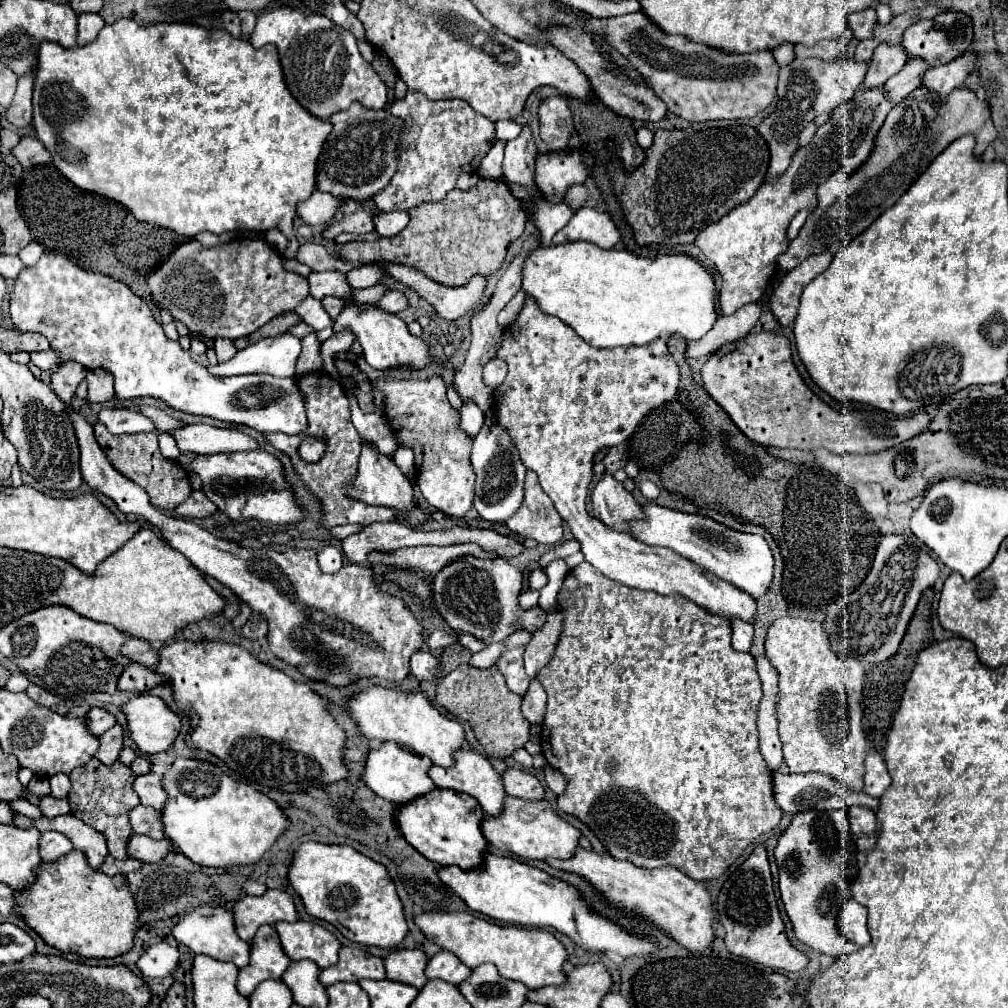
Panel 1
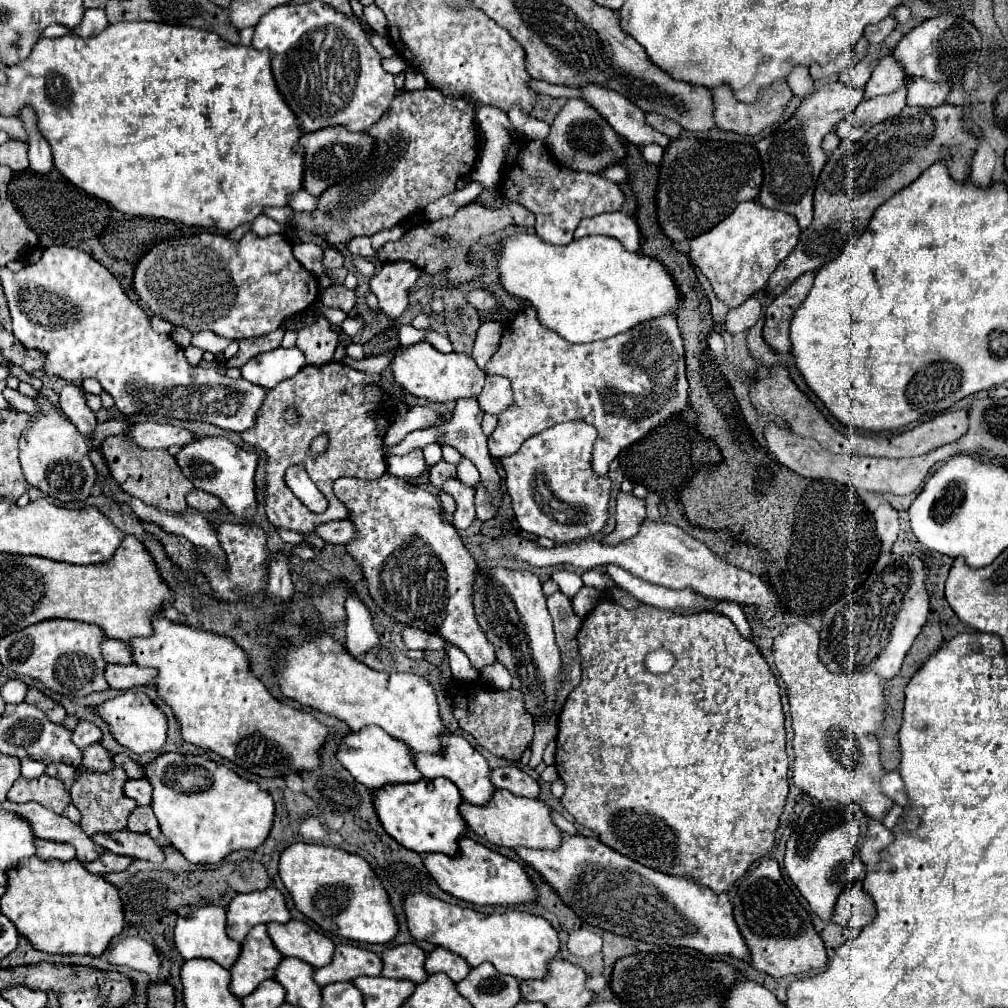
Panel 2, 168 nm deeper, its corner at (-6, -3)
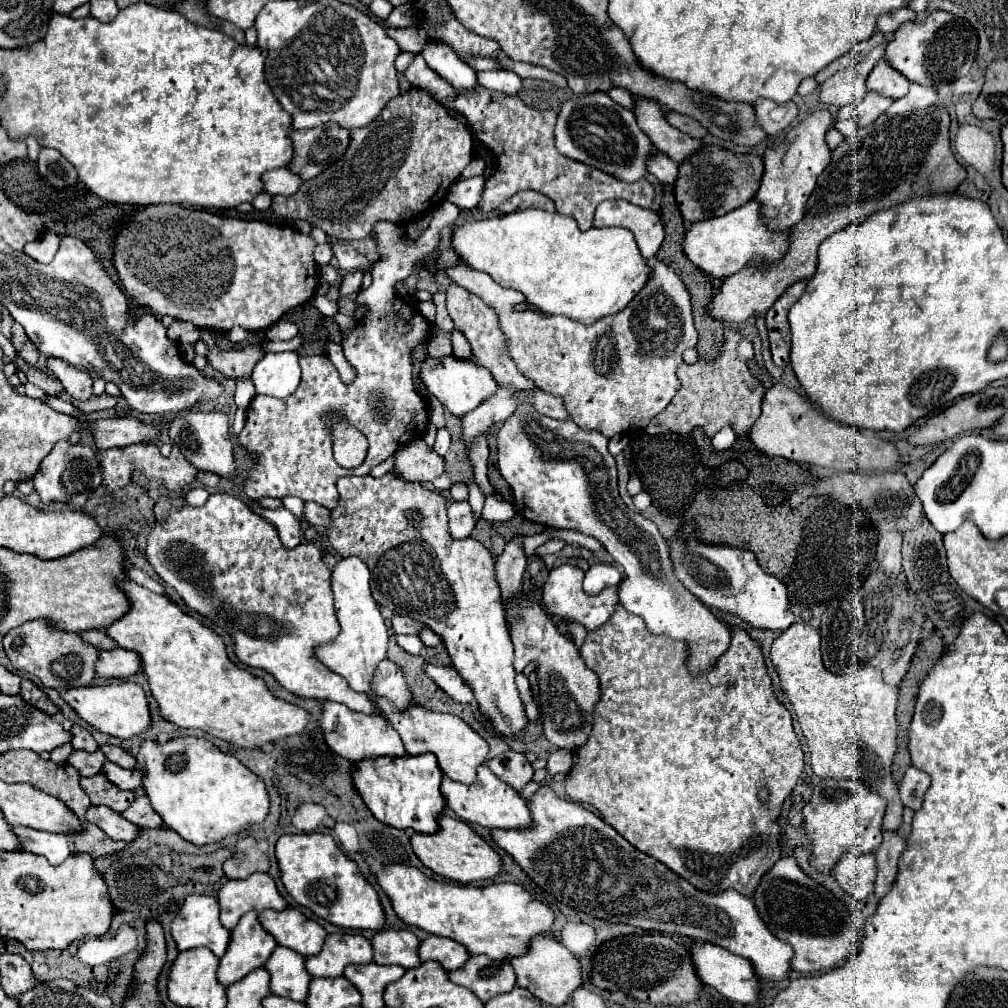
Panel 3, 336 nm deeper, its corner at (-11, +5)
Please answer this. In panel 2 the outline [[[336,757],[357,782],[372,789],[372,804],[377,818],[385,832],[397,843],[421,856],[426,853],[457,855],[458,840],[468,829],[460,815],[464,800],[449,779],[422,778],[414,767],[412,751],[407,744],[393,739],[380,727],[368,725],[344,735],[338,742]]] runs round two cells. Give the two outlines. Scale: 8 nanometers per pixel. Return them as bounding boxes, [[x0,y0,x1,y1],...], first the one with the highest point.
[[336,725,422,790],[372,777,468,857]]

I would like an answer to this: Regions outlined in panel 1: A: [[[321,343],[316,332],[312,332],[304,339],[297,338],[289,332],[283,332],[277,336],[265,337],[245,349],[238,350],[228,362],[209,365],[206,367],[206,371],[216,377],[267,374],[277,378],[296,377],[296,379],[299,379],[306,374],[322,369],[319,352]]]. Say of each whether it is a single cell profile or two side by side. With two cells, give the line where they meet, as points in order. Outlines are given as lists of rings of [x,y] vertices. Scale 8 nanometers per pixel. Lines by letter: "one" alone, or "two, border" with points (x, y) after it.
A: two, border (301, 339), (301, 351), (294, 363), (294, 376)

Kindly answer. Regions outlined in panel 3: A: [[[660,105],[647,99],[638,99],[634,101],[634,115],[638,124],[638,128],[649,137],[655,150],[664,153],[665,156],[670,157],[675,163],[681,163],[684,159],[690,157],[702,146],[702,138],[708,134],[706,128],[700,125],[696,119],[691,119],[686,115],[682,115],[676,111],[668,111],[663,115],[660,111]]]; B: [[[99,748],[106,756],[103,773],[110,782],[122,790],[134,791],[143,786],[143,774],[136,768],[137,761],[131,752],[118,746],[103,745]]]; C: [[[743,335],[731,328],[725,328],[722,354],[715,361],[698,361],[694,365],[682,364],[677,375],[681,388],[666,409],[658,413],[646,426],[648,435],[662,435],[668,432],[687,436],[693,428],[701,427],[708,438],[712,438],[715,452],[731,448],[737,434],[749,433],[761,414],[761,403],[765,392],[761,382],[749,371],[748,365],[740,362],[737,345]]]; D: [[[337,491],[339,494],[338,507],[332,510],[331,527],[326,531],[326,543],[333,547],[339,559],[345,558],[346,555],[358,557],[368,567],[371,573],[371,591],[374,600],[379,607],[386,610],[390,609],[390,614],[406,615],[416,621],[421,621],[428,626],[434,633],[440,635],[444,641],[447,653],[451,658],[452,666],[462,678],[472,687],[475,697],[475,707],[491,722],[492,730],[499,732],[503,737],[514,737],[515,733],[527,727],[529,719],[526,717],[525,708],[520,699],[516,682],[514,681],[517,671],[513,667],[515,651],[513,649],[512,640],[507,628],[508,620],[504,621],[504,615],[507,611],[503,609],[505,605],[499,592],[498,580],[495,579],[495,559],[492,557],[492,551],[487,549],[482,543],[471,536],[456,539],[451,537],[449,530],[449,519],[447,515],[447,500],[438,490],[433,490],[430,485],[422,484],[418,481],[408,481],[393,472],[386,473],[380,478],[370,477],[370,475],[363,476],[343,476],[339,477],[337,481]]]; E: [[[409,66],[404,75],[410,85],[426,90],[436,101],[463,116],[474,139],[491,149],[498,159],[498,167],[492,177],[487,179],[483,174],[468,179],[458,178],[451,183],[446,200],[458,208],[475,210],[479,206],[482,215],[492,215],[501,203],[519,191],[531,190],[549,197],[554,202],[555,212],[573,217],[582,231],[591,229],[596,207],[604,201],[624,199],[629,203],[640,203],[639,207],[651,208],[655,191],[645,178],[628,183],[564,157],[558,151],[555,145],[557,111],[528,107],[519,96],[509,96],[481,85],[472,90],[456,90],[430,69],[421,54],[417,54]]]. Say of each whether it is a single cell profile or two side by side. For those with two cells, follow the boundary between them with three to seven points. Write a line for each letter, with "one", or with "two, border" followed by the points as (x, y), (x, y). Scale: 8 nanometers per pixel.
A: two, border (665, 115), (664, 118), (670, 124), (693, 138), (701, 140)
B: two, border (106, 760), (110, 760), (124, 768), (135, 768)
C: two, border (737, 433), (727, 423), (711, 437)
D: one
E: two, border (487, 179), (481, 198), (478, 201), (479, 205)

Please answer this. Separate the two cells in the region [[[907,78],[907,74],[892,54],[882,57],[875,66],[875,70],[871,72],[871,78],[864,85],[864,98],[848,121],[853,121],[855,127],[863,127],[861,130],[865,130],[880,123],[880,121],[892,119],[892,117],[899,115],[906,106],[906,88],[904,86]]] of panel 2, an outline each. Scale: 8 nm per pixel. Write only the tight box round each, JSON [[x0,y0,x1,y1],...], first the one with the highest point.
[[864,54,907,99],[849,86,906,128]]

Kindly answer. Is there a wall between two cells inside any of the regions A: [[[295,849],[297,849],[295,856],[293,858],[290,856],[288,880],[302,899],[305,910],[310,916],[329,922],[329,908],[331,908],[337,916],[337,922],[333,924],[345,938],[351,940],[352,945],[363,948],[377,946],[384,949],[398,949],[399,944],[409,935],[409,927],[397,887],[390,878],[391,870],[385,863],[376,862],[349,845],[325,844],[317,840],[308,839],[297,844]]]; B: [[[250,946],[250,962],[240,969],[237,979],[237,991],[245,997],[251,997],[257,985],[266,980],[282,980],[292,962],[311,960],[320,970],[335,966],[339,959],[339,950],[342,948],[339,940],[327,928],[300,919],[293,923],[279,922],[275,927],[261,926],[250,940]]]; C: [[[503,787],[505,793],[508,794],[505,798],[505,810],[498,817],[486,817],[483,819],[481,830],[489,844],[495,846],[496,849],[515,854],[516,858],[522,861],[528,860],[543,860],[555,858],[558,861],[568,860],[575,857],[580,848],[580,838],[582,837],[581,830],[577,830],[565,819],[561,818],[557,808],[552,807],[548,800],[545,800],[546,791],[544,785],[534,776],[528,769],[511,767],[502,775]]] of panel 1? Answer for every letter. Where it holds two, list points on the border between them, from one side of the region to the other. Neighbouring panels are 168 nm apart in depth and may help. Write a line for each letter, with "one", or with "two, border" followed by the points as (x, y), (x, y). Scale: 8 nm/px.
A: one
B: two, border (275, 927), (274, 929), (282, 950), (292, 961)
C: two, border (507, 795), (532, 800), (544, 799)

